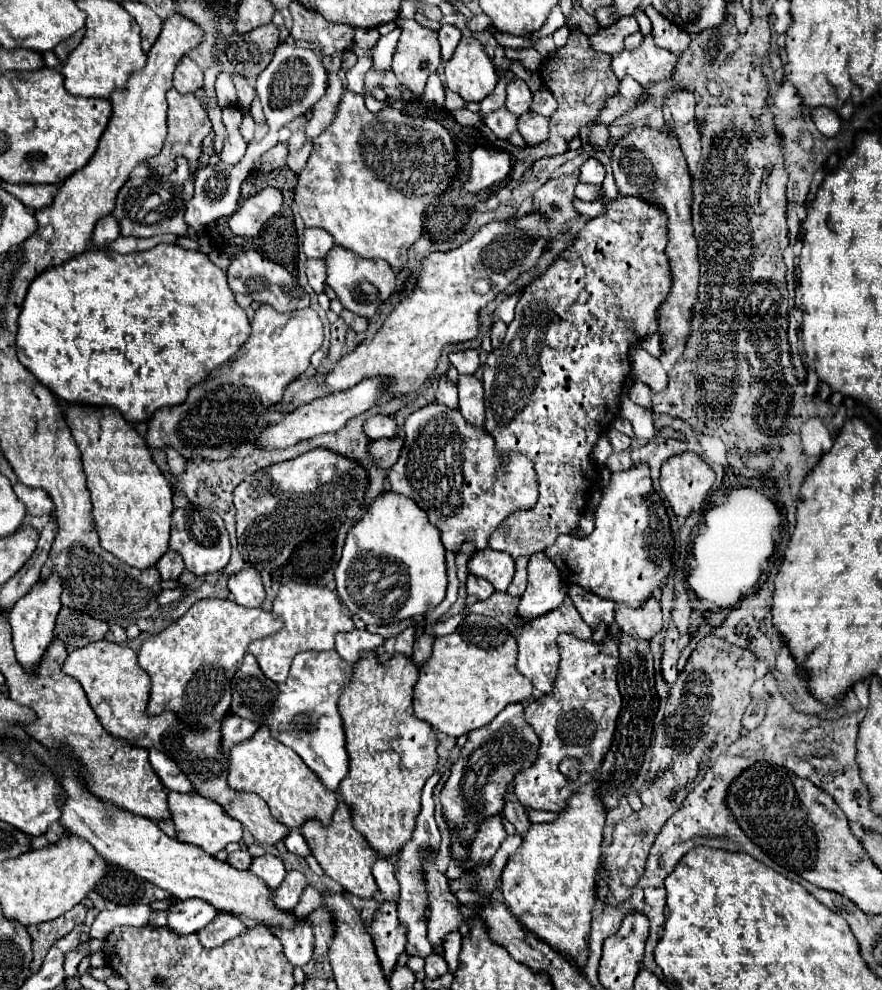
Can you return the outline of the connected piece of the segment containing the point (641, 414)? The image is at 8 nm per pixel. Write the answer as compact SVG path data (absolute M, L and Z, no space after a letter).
M622 395L620 407L622 407L619 413L620 416L632 424L635 435L647 442L652 442L656 432L652 419L652 411L632 403L628 399L628 395Z

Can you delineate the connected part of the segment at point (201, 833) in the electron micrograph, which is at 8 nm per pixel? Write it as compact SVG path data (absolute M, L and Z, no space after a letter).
M168 793L168 807L172 811L172 821L176 825L176 837L178 841L192 843L202 847L206 853L216 855L220 849L224 849L228 843L238 843L242 839L242 823L232 819L222 807L218 807L216 801L202 797L200 793Z

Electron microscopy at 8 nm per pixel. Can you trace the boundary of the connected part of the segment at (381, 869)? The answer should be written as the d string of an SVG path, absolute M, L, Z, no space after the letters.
M378 857L378 861L372 867L372 873L374 873L374 879L376 879L382 899L396 903L398 901L398 881L394 875L394 865L386 863L386 859Z

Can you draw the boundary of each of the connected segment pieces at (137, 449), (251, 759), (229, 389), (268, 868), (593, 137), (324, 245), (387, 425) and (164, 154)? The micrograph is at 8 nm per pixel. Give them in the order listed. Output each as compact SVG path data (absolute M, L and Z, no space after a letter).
M68 403L64 419L82 453L100 545L130 567L146 569L156 565L162 553L168 551L174 503L172 487L154 463L146 441L112 407Z
M260 725L258 731L246 739L246 743L240 743L234 747L234 751L230 751L228 783L232 789L258 793L268 803L272 815L288 829L300 829L300 825L312 817L326 825L330 823L338 805L336 793L326 791L322 781L306 767L306 763L302 763L300 755L278 743L266 725Z
M260 305L250 325L252 325L252 333L248 341L238 349L238 353L232 357L230 363L226 363L220 369L214 369L208 379L194 385L188 393L188 399L182 405L156 411L148 419L146 441L152 449L158 449L158 451L176 449L186 461L222 461L232 457L234 451L250 439L250 433L256 427L258 417L268 407L282 401L282 393L288 387L288 383L296 381L308 369L310 357L322 345L322 323L312 309L284 315L274 311L270 305Z
M270 853L256 857L250 865L250 871L254 875L258 875L260 879L264 879L270 889L278 889L286 877L286 867L284 867L282 859L276 855L270 855Z
M594 123L590 127L590 143L592 147L596 147L598 151L604 151L610 143L610 133L606 129L606 125L600 125L600 123Z
M306 229L304 231L304 253L308 259L324 259L328 255L328 251L336 245L334 237L328 235L328 231L322 229Z
M374 415L366 421L366 435L370 435L370 439L374 441L382 437L396 437L396 433L398 425L390 415Z
M170 89L166 97L168 97L168 135L166 135L166 141L164 141L160 155L146 161L146 165L150 169L156 169L160 175L166 175L174 169L174 157L178 157L178 155L184 155L192 165L198 165L198 157L202 153L202 139L212 131L208 111L196 99L196 95L192 95L192 93L182 95L174 89Z

